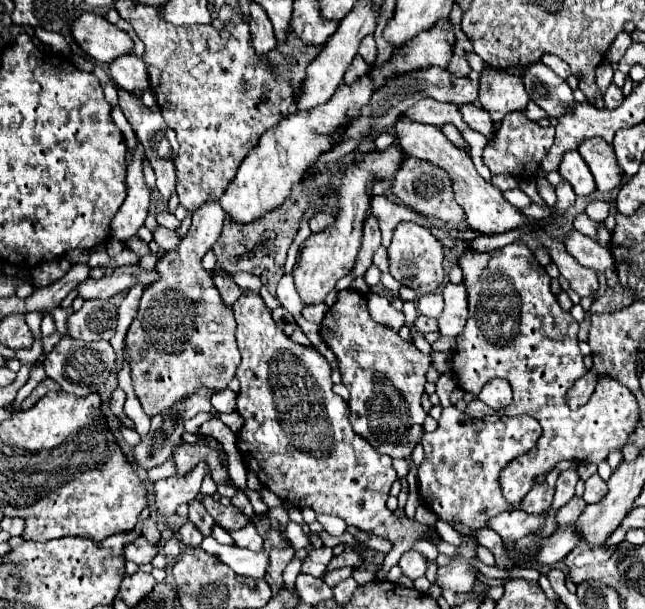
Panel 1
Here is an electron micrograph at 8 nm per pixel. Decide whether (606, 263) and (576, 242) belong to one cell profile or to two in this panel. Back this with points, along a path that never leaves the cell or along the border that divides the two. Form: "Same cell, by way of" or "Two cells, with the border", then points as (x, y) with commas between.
Same cell, by way of (603, 257)

